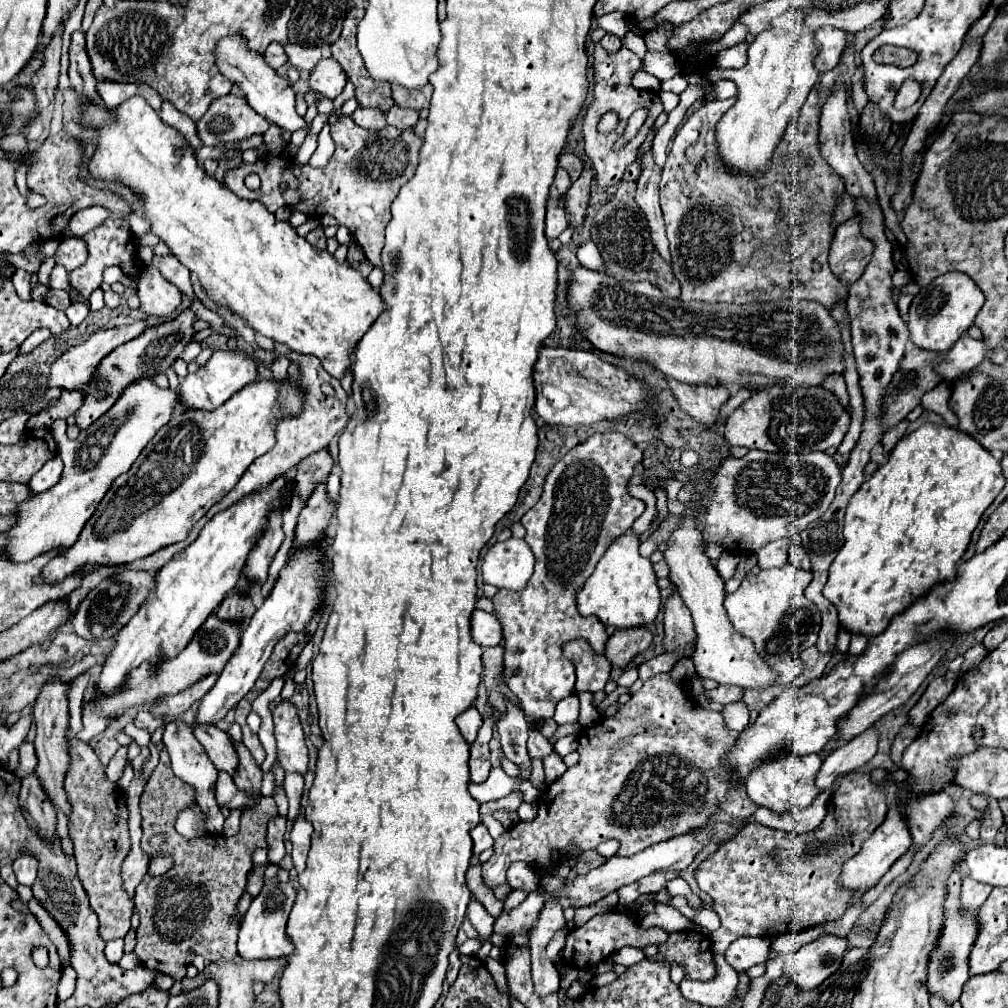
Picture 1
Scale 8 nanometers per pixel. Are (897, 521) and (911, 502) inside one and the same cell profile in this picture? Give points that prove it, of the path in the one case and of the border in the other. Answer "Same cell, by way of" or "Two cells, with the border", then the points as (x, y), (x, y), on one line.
Same cell, by way of (902, 512)

